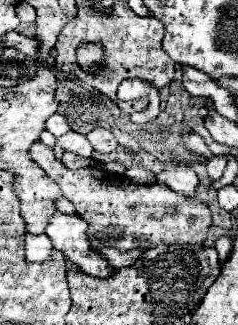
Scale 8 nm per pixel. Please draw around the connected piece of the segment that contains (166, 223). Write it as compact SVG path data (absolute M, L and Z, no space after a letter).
M36 141L30 147L30 157L58 183L64 197L76 207L76 213L88 223L88 237L94 249L108 259L112 269L132 265L146 249L170 243L204 243L206 231L212 225L210 209L198 197L186 197L156 181L154 185L138 185L124 175L110 173L98 167L68 169L54 159L52 147Z

